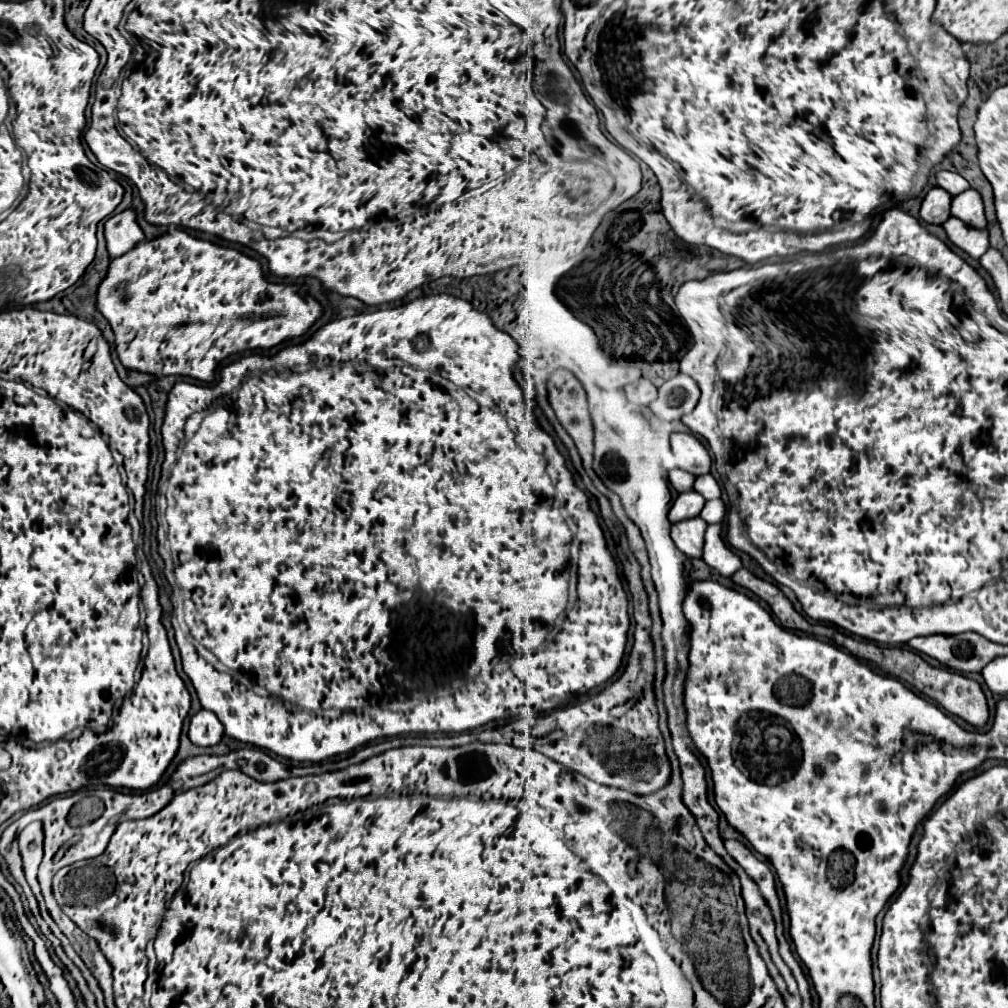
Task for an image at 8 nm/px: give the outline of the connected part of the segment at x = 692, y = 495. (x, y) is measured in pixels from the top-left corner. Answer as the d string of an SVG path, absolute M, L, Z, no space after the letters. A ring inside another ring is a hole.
M683 492L677 496L677 500L673 502L671 510L669 510L669 522L677 522L677 520L687 520L687 518L695 518L699 516L699 512L703 510L703 496L699 496L697 492Z

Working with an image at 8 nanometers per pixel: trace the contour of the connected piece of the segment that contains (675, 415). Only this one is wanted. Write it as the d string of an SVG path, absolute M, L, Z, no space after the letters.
M683 374L667 380L659 388L659 396L651 402L651 412L661 420L679 420L683 414L689 414L699 400L699 386Z

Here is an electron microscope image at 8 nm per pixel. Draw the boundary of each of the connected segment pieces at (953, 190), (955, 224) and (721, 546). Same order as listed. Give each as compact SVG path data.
M941 170L941 172L937 172L937 174L935 174L935 178L937 178L937 184L939 184L943 190L947 190L951 196L957 196L959 192L963 192L963 190L967 190L967 188L969 188L967 180L965 180L963 176L955 174L955 172Z
M951 216L945 224L943 224L945 232L947 232L947 238L957 246L961 248L963 252L967 252L971 258L981 258L983 252L987 252L989 248L989 234L987 230L979 230L979 228L973 228L965 222L961 222L959 218Z
M711 524L705 530L703 560L721 576L733 576L733 572L737 572L743 566L739 556L723 542L719 524Z

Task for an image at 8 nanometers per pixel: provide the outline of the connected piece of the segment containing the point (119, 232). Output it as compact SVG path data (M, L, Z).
M127 208L127 210L111 216L105 222L105 240L107 240L107 250L109 250L111 258L121 256L123 252L131 250L143 238L145 238L143 230L137 224L137 212L133 208Z

